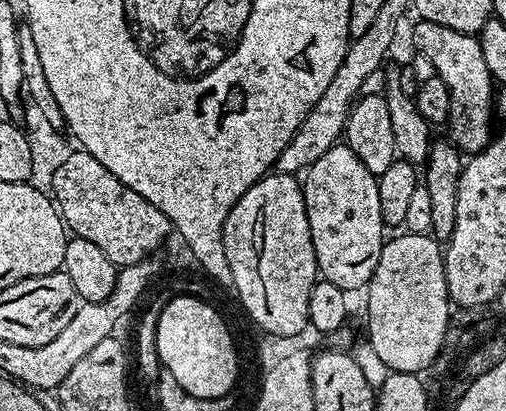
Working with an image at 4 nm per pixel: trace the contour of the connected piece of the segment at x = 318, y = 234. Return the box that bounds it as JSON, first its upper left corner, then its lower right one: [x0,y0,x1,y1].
[302,143,386,291]

